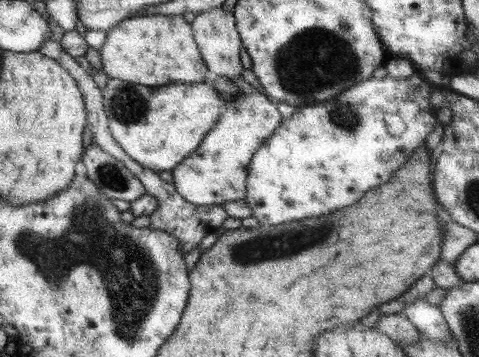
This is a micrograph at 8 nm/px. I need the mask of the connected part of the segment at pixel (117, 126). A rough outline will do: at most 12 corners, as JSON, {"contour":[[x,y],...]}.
{"contour":[[109,78],[109,131],[135,163],[174,170],[226,103],[210,81]]}

